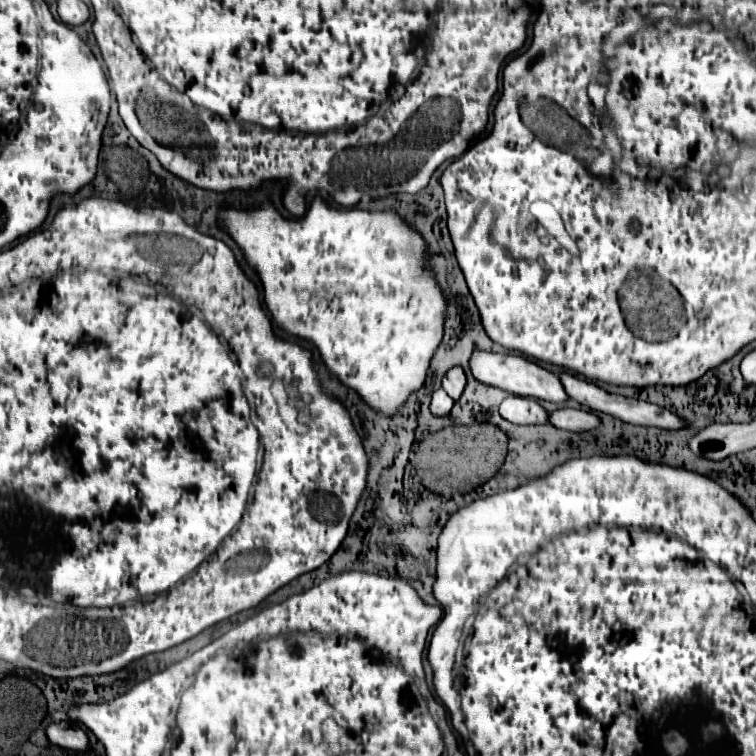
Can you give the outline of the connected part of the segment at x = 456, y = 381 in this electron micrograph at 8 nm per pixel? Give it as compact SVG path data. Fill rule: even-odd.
M452 366L444 378L442 378L442 388L450 394L450 398L458 400L462 396L462 390L466 386L466 374L462 366Z

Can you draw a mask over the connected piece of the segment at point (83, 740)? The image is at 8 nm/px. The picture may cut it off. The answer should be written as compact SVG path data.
M50 722L46 724L46 736L52 744L58 744L62 748L70 750L86 750L88 748L88 736L80 726L74 726L70 722Z

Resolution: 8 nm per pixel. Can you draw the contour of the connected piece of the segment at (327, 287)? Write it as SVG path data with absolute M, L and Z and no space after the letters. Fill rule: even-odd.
M314 198L308 212L310 214L306 214L302 220L284 220L280 216L280 212L272 206L264 206L258 210L234 210L232 208L232 210L220 212L220 224L238 242L246 260L258 270L258 276L264 286L264 302L266 302L268 310L272 312L274 320L280 322L281 327L291 336L314 344L320 350L322 360L328 364L328 368L346 386L354 388L364 398L366 404L370 404L376 410L382 410L384 414L396 414L398 406L402 406L408 400L408 396L422 386L430 358L432 358L434 350L438 348L438 342L442 340L442 318L444 318L446 302L442 298L442 292L438 290L438 284L434 282L432 272L426 270L426 258L424 258L426 244L418 232L414 232L404 220L400 220L400 216L394 210L384 210L384 212L338 210L338 208L332 208L328 202L324 202L322 198Z

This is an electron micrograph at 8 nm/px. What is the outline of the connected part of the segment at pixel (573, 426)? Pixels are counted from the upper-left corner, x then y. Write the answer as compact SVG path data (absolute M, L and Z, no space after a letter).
M558 408L548 414L548 422L562 430L582 432L592 430L598 426L598 416L590 410L576 410L576 408Z

